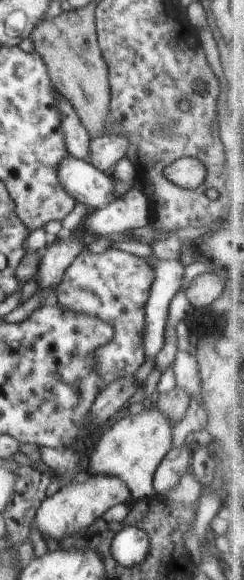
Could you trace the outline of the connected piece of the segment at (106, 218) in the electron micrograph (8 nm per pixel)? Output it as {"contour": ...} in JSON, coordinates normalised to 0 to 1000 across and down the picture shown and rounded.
{"contour":[[[545,322],[451,353],[398,360],[389,367],[365,369],[352,376],[348,400],[381,409],[463,409],[463,405],[520,402],[537,395],[578,395],[611,386],[607,340],[574,326]]]}

